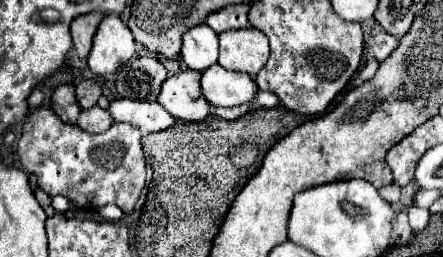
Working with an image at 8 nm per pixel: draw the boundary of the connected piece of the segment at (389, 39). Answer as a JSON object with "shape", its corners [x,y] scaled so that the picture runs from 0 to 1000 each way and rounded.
{"shape":[[[860,121],[860,128],[851,128],[851,136],[842,144],[837,206],[842,206],[842,222],[847,222],[851,237],[869,237],[869,230],[887,206],[887,191],[896,183],[896,167],[901,167],[901,152],[896,152],[892,136],[874,136],[869,121]]]}

